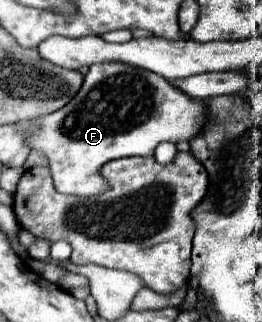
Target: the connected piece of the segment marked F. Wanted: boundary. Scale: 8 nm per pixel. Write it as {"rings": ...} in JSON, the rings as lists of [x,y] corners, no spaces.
{"rings":[[[105,64],[89,68],[79,94],[67,106],[49,116],[21,120],[19,126],[29,148],[41,152],[49,160],[55,188],[59,192],[79,198],[95,198],[107,192],[109,188],[109,184],[101,176],[103,164],[125,156],[153,156],[153,150],[159,142],[175,144],[179,140],[191,140],[203,124],[203,110],[205,106],[201,102],[181,94],[177,88],[169,86],[169,82],[157,74],[149,74],[131,66]]]}

